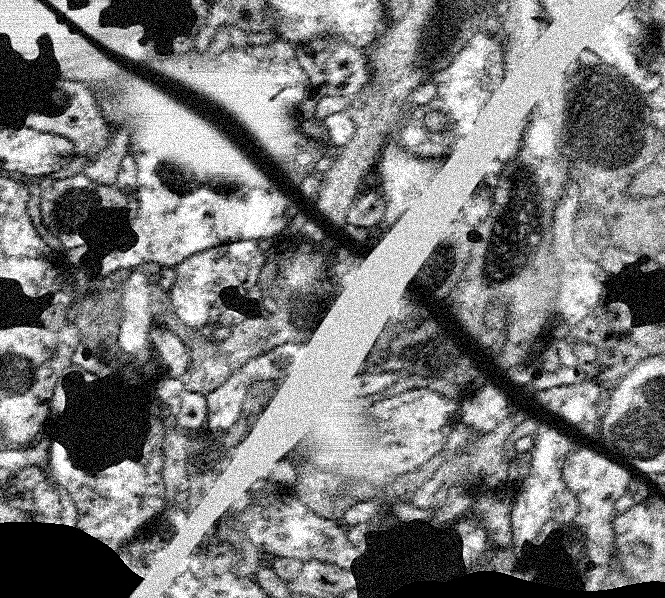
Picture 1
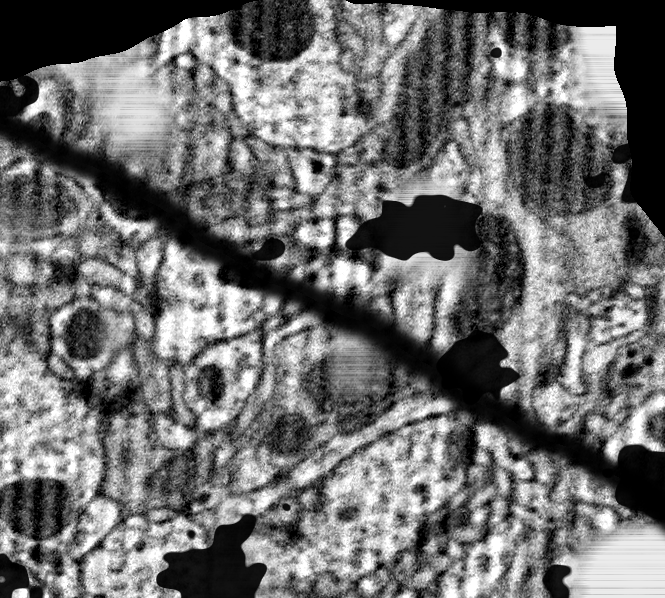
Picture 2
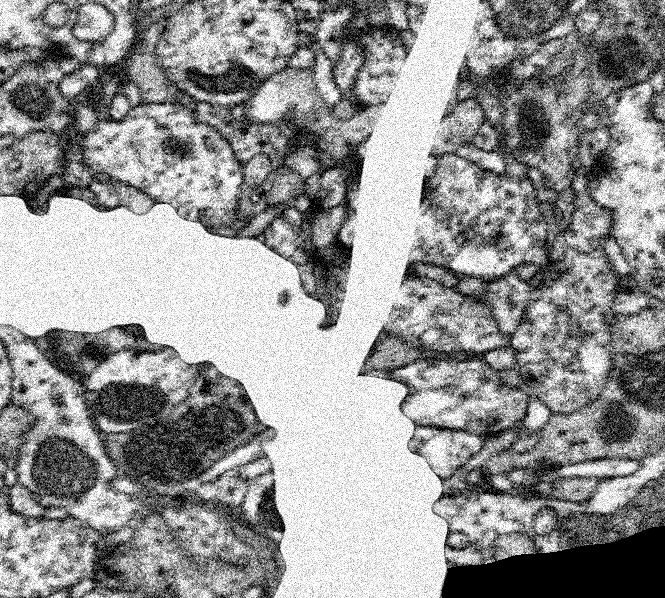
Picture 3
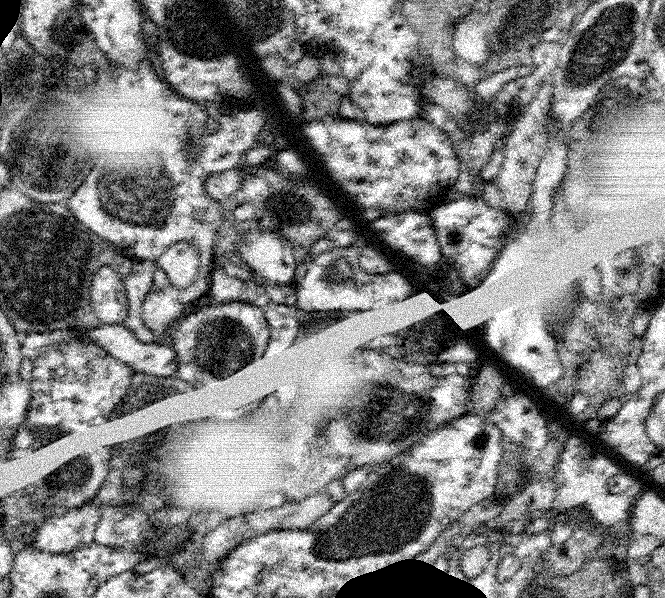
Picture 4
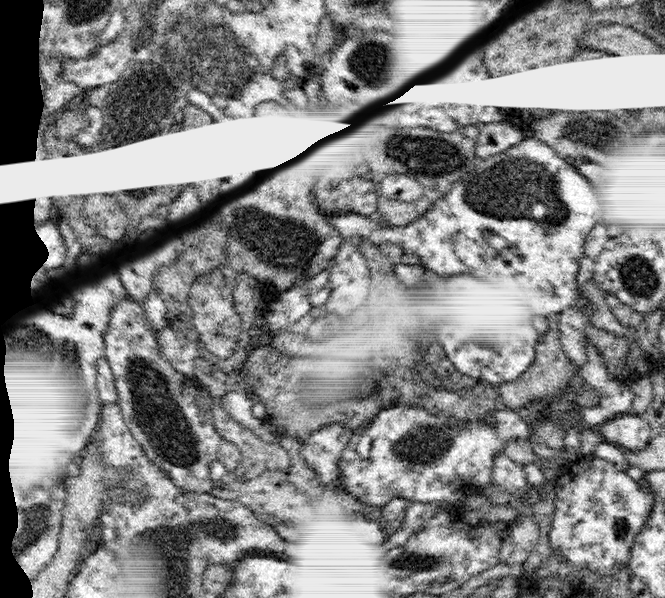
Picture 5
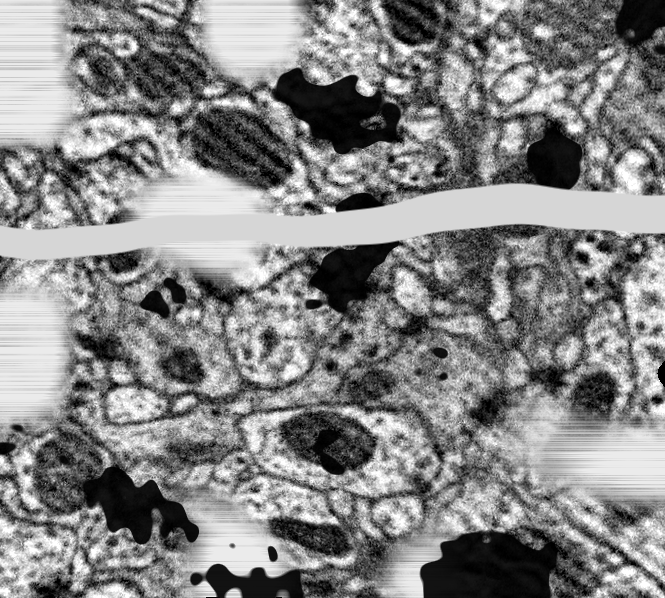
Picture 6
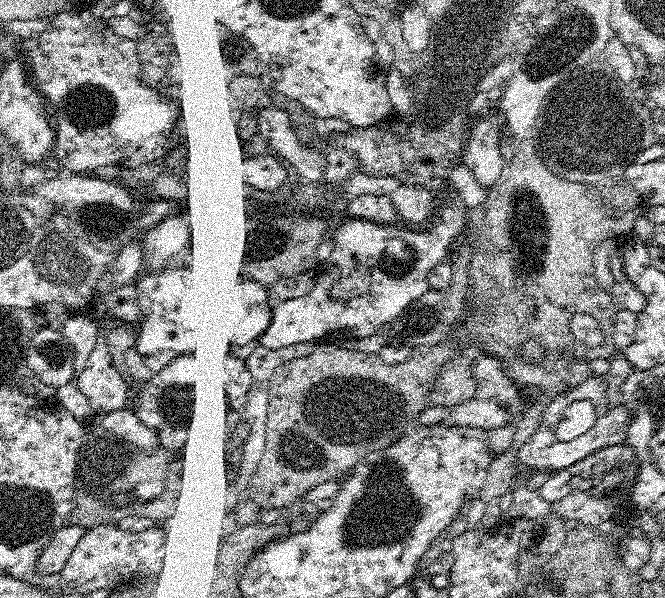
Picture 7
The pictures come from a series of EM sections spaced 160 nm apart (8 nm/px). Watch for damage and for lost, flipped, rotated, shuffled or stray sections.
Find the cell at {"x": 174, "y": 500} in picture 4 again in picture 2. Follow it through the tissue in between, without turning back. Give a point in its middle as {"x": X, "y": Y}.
{"x": 144, "y": 478}

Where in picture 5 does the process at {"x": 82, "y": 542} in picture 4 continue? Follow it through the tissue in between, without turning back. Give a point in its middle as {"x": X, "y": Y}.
{"x": 630, "y": 432}

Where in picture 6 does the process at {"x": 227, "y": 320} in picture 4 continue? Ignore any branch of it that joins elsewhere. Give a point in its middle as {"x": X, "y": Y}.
{"x": 274, "y": 339}

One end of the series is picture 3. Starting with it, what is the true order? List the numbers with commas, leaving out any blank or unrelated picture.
3, 6, 5, 1, 2, 7, 4

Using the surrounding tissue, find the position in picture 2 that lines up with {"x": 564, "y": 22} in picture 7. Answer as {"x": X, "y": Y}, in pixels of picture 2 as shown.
{"x": 526, "y": 53}

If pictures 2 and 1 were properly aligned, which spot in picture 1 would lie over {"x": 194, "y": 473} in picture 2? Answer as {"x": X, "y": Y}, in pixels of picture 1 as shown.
{"x": 161, "y": 365}

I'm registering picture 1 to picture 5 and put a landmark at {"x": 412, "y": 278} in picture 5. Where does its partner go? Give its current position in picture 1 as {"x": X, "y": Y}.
{"x": 302, "y": 240}

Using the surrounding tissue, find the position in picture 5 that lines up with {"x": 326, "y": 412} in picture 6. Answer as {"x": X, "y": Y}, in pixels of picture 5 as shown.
{"x": 421, "y": 411}

